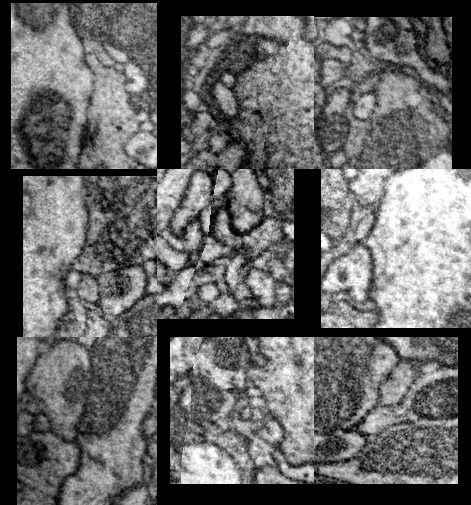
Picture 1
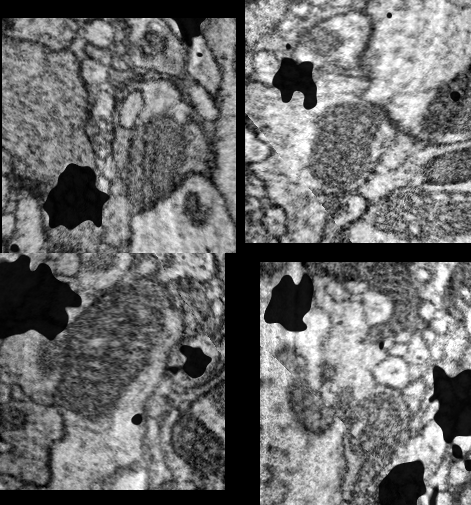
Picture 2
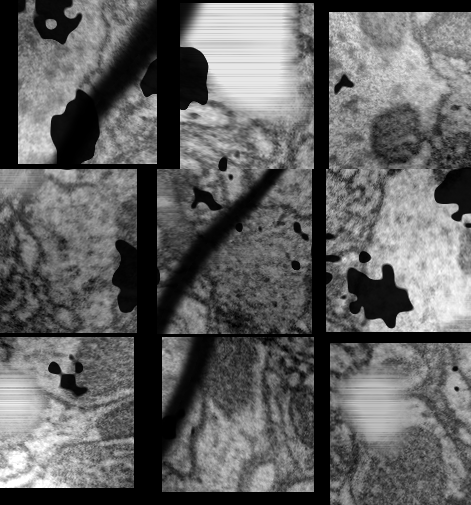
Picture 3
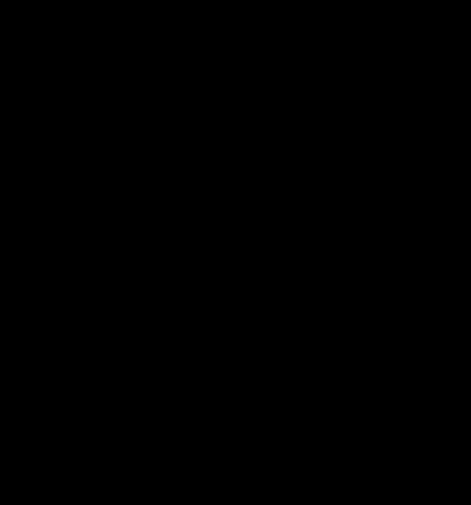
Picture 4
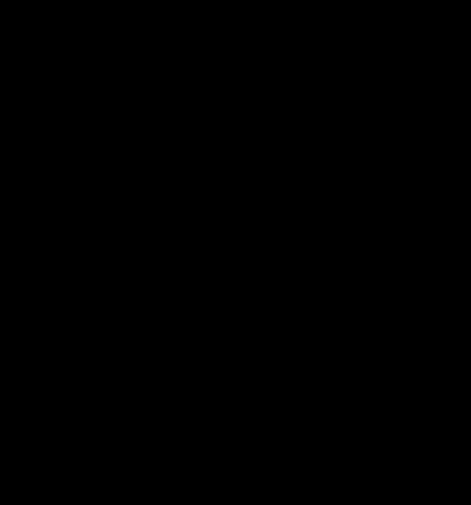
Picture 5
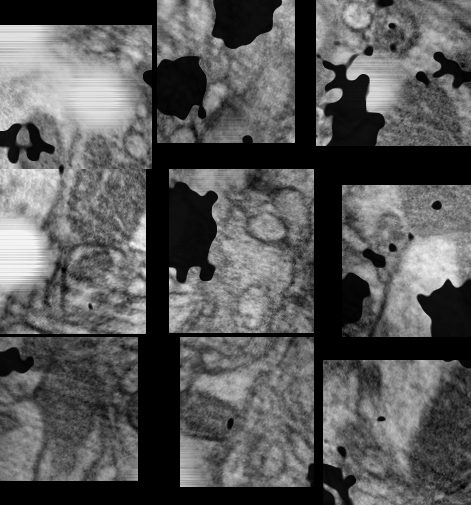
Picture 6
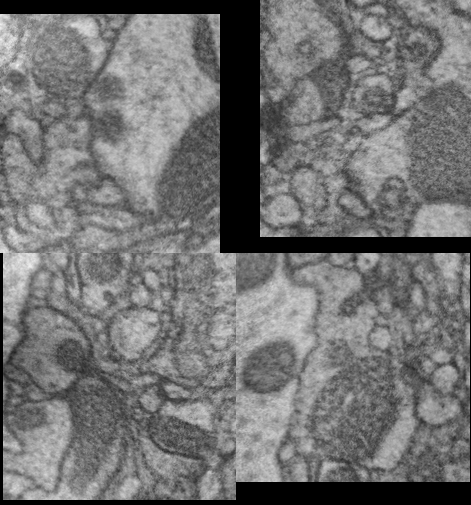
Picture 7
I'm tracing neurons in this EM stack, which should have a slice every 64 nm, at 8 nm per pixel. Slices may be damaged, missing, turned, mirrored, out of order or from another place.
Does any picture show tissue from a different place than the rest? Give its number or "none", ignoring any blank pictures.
none

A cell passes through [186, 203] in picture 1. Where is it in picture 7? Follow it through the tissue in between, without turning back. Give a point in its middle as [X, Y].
[446, 378]

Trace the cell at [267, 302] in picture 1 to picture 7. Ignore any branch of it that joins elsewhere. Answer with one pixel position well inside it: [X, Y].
[21, 123]

